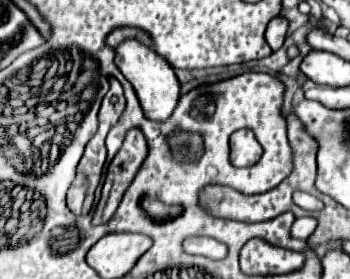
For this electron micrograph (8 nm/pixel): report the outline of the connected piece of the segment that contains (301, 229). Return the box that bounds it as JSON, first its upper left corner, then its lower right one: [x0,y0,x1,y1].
[291,218,315,240]

